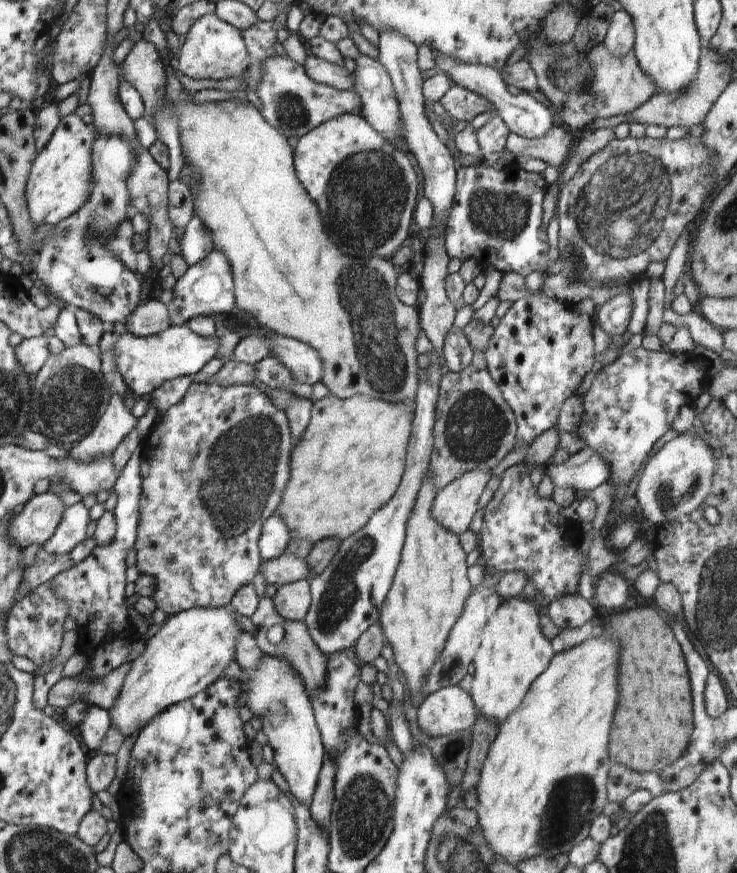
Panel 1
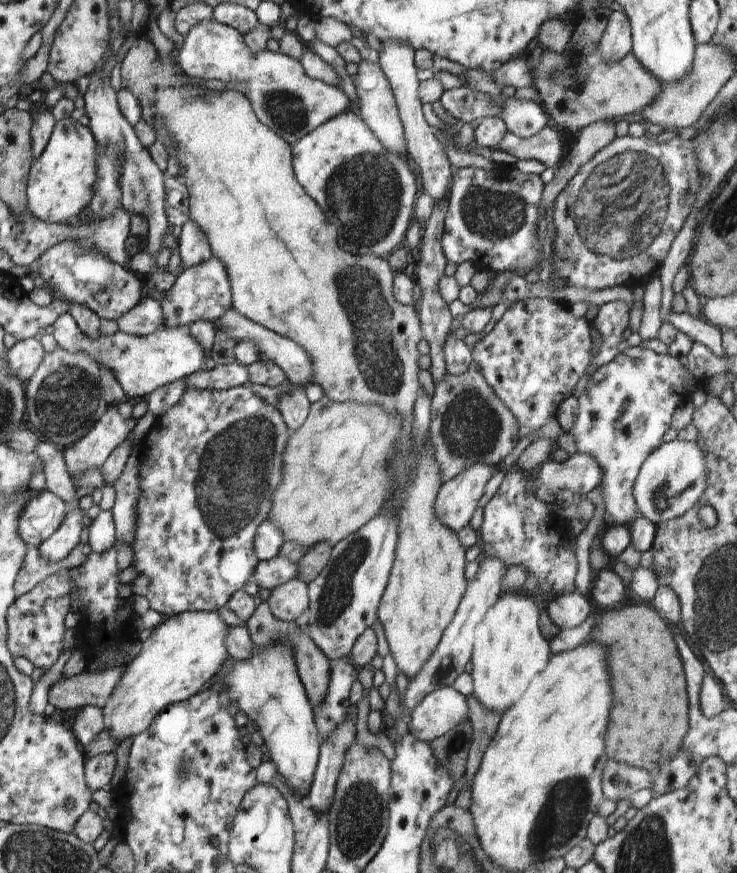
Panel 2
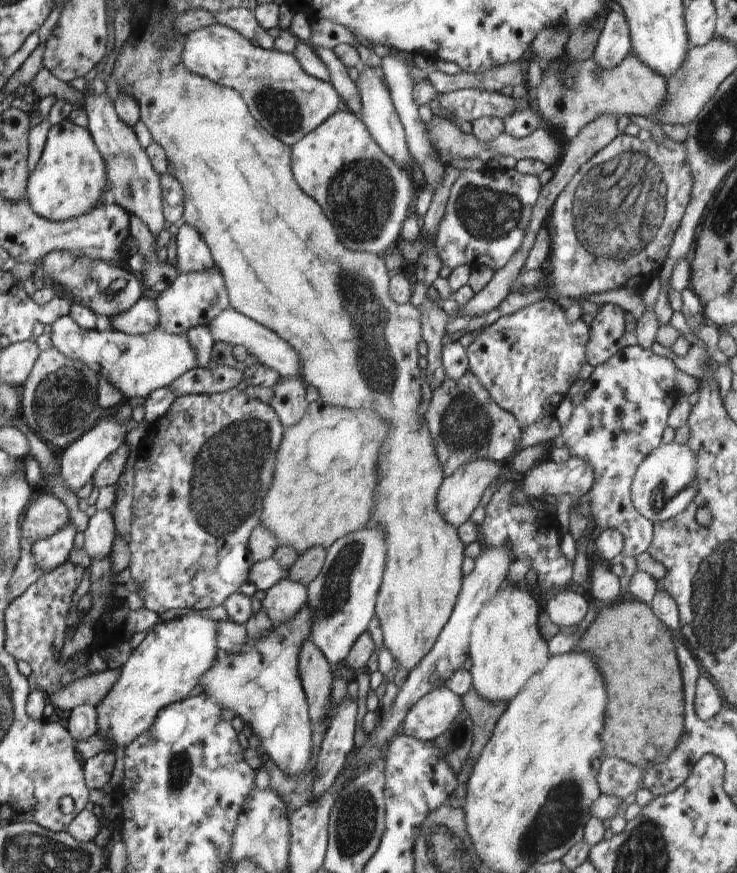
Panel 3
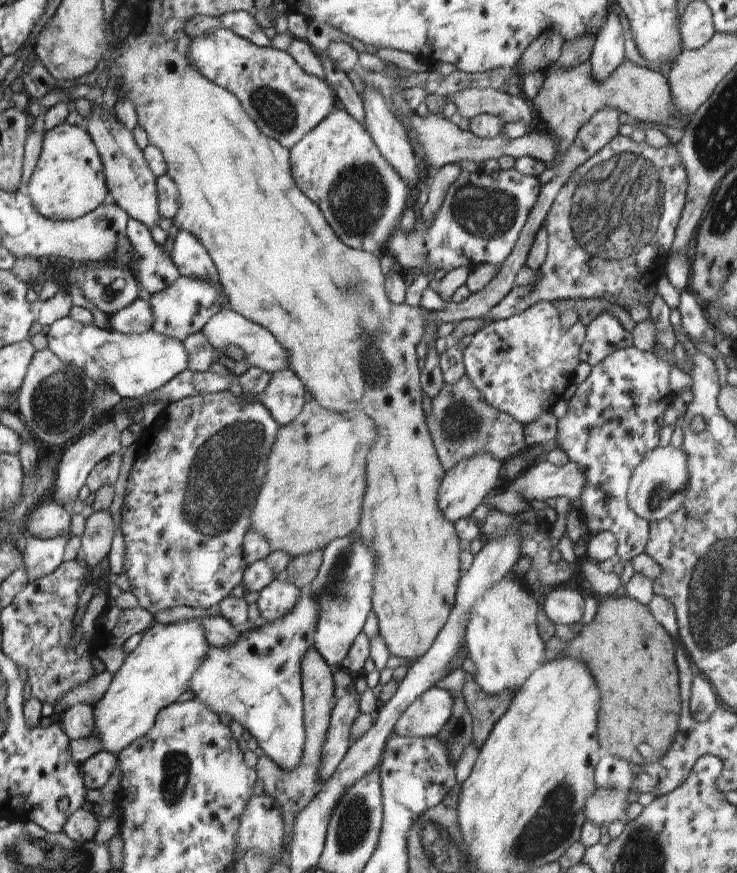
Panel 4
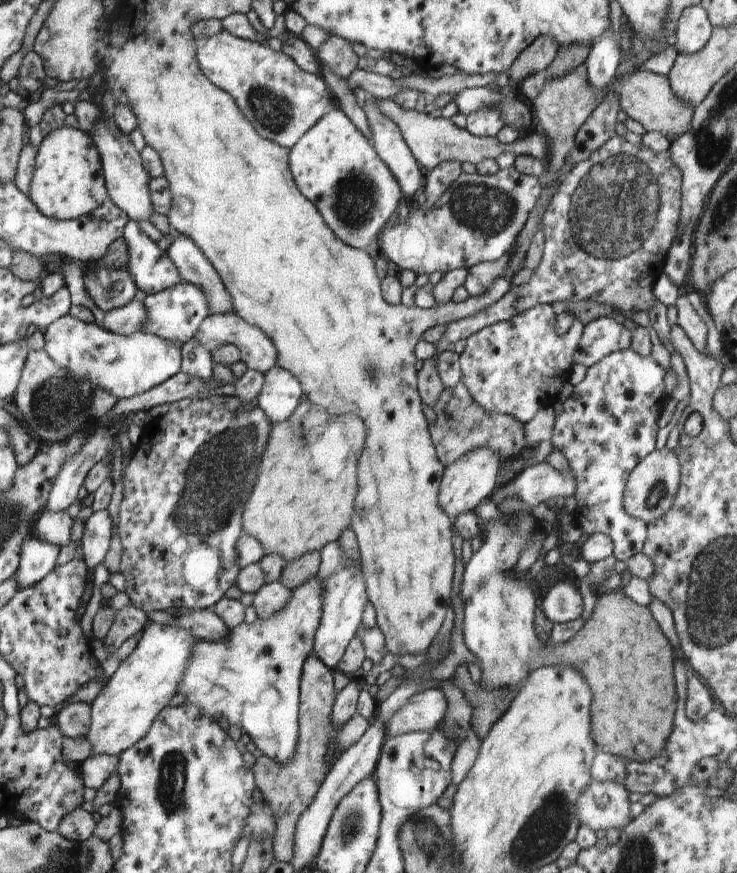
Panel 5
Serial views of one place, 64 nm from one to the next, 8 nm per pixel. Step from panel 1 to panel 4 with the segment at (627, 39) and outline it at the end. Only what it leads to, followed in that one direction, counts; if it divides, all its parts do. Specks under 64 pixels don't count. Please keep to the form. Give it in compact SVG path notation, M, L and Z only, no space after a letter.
M608 13L604 28L597 34L592 54L589 58L592 76L604 82L625 60L624 28L616 13Z

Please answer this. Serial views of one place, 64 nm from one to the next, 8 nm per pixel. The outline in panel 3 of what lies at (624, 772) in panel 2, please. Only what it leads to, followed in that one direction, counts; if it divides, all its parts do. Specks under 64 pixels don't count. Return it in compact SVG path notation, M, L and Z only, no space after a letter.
M605 756L598 768L598 788L601 794L625 799L642 787L644 771L626 760Z

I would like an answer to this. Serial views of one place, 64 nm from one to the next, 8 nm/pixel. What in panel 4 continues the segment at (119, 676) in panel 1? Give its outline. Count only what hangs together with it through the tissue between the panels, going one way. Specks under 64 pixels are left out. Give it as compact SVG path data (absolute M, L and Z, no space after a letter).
M108 671L99 673L98 676L88 679L84 684L78 684L78 688L66 692L58 704L62 706L63 710L80 703L94 706L104 696L104 692L108 690L112 678L114 675Z

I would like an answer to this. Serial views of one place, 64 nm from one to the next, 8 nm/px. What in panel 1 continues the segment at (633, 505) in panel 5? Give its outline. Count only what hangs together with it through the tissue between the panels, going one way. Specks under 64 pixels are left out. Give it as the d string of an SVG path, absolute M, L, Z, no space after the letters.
M682 434L666 442L646 464L635 492L639 515L658 526L692 514L706 499L716 472L713 449L696 434Z

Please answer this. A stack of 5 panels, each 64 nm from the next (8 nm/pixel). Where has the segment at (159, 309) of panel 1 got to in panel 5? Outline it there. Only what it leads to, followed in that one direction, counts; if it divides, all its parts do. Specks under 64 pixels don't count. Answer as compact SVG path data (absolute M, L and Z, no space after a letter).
M133 300L125 307L114 308L104 313L103 326L100 328L124 336L142 331L146 322L146 308L140 300Z

